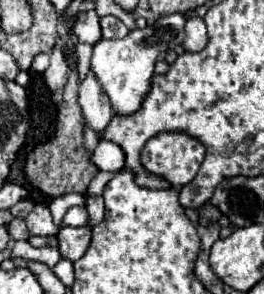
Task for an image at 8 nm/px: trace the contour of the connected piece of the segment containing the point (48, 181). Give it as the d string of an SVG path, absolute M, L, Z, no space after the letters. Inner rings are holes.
M74 60L74 66L68 76L68 84L62 94L56 136L50 142L44 142L42 146L38 146L26 160L24 172L26 172L28 182L34 188L38 188L47 196L49 194L54 196L52 192L56 192L56 196L64 196L68 192L86 192L86 188L88 188L90 180L96 176L98 168L90 162L90 154L84 148L82 130L84 130L84 118L82 118L82 112L78 106L78 70L76 70L76 60Z

